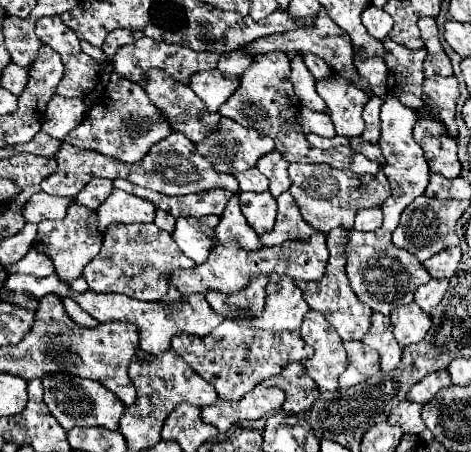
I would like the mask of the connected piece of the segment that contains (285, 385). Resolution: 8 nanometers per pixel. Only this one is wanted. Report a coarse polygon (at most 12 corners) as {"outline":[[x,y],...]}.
{"outline":[[289,363],[267,387],[287,393],[283,411],[307,411],[319,397],[301,363]]}

